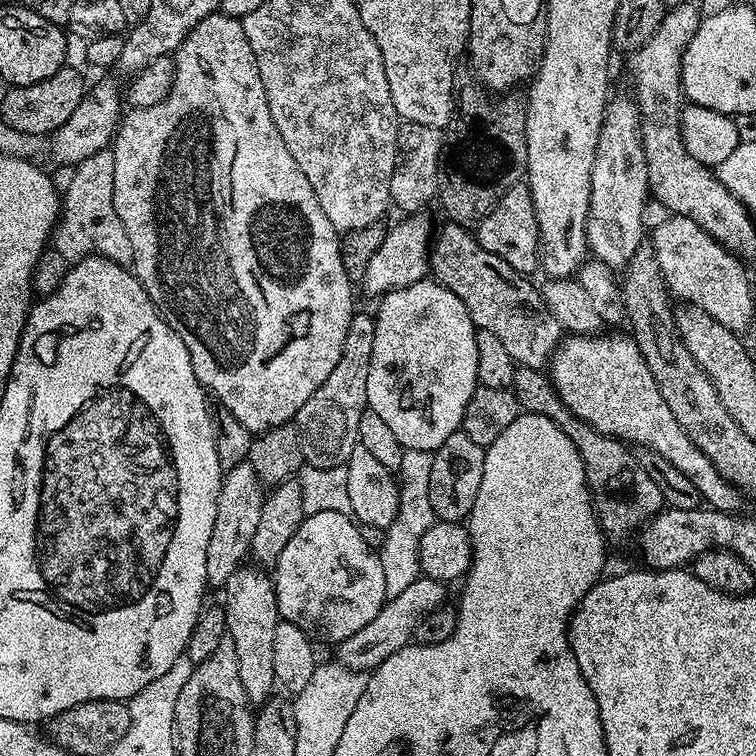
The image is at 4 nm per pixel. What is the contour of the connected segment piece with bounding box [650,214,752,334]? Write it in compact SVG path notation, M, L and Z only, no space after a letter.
M668 214L665 217L653 230L650 247L654 250L669 293L677 301L693 304L710 314L731 332L743 333L743 328L752 320L752 288L744 273L745 265L706 234L698 222L685 216Z

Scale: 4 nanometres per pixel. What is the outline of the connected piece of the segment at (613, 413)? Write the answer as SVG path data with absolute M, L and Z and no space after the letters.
M568 334L561 339L560 345L552 351L552 358L546 365L547 375L550 377L553 387L556 388L557 395L562 402L571 410L582 422L586 422L595 432L600 432L603 436L613 436L615 440L623 440L629 446L654 454L662 454L670 462L670 466L678 466L694 486L698 486L701 501L707 507L716 508L719 512L739 513L740 508L746 503L743 492L726 482L718 470L714 470L714 464L678 426L678 418L674 418L670 406L666 406L666 398L658 390L658 382L654 382L654 374L650 374L650 366L646 366L646 358L642 358L642 350L638 350L635 340L631 335L624 336L604 336L597 334L594 336L577 336Z

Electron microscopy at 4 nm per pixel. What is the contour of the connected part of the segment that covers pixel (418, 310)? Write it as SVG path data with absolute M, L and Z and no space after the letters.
M431 278L405 288L385 292L374 311L374 354L370 354L370 374L366 378L368 408L390 426L394 438L403 448L435 452L450 434L461 431L466 406L476 393L478 381L477 327L466 306L446 286Z

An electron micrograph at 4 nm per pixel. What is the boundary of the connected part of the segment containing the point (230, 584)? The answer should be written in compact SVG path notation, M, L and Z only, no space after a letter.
M242 566L230 574L222 589L222 604L227 635L234 642L234 650L238 650L238 674L242 677L242 690L249 705L259 706L273 695L278 684L274 670L274 630L282 620L282 614L278 610L273 577L259 567L248 567Z

